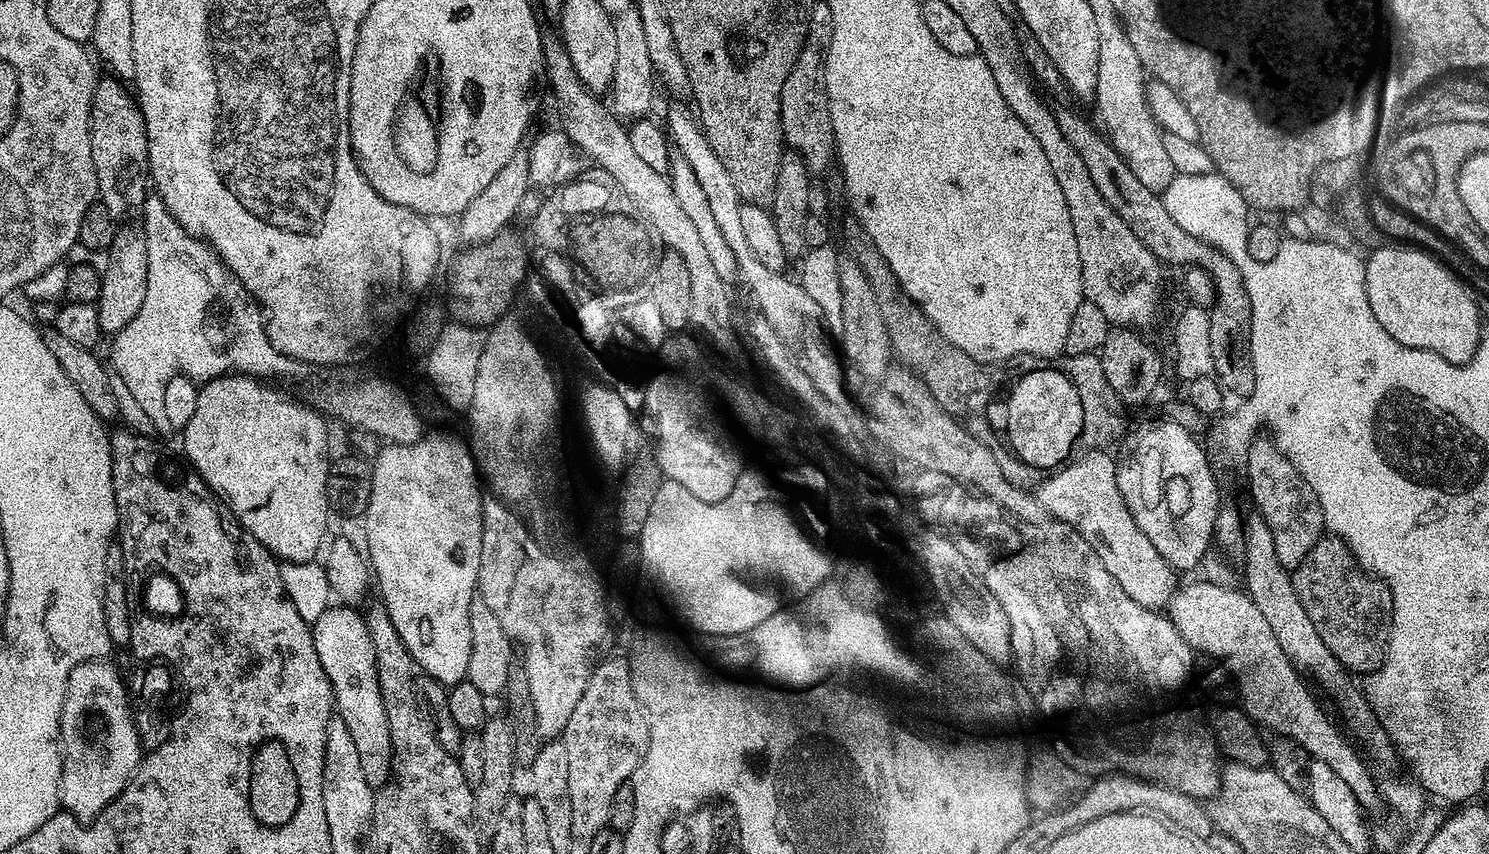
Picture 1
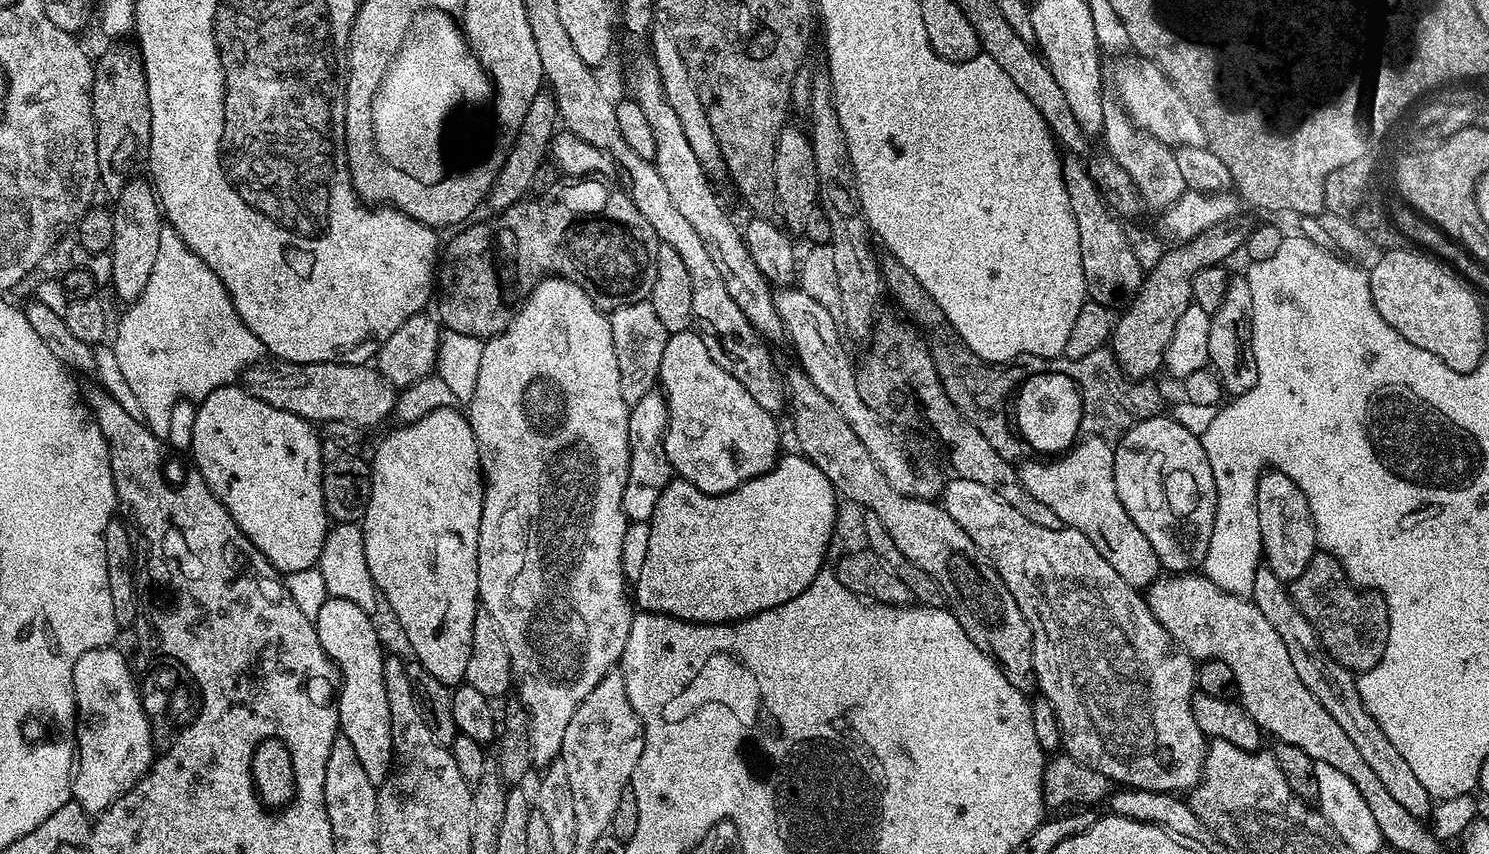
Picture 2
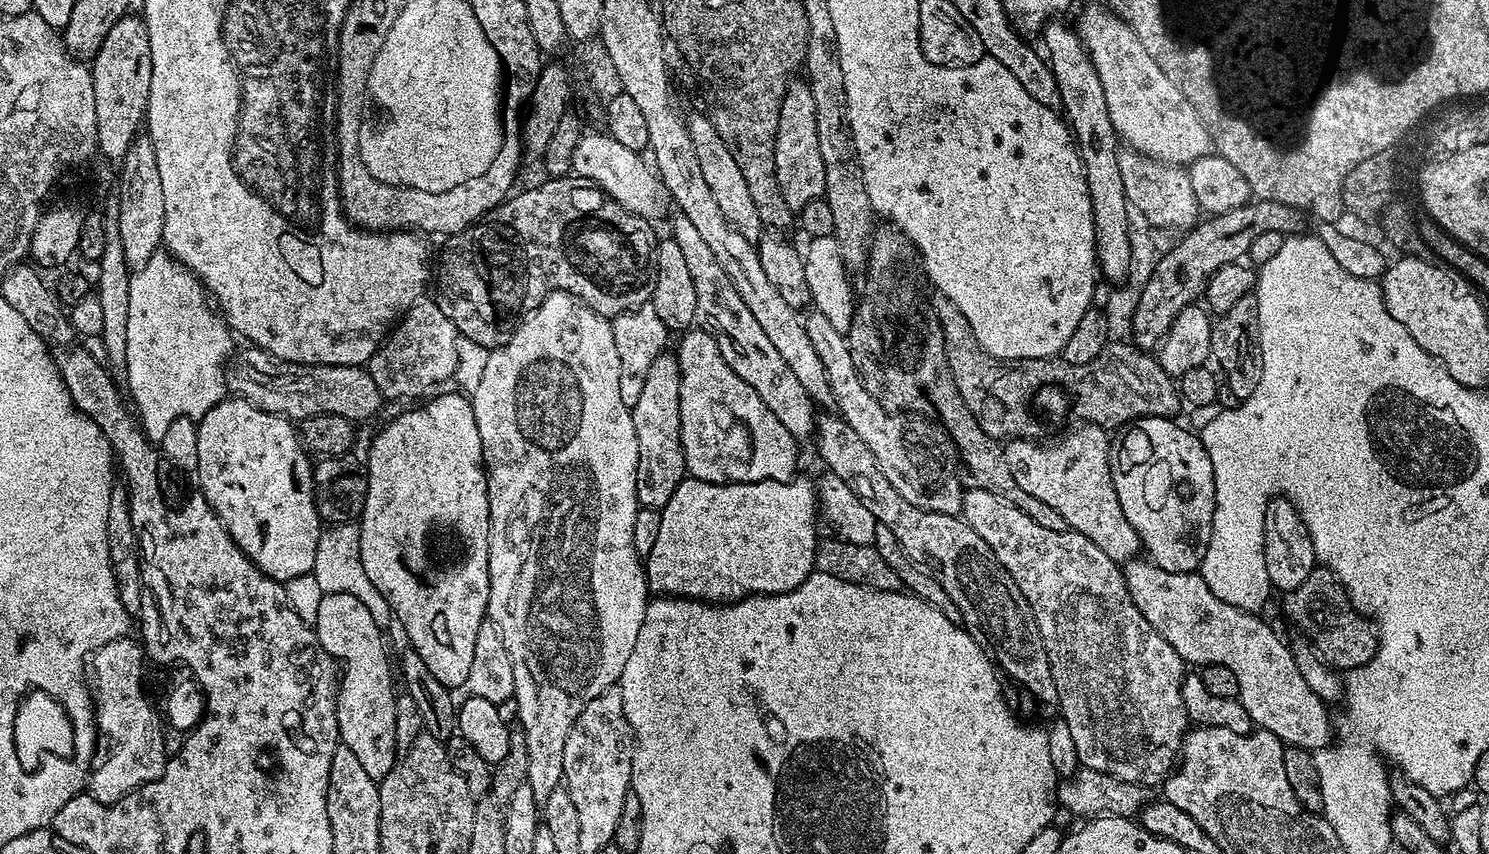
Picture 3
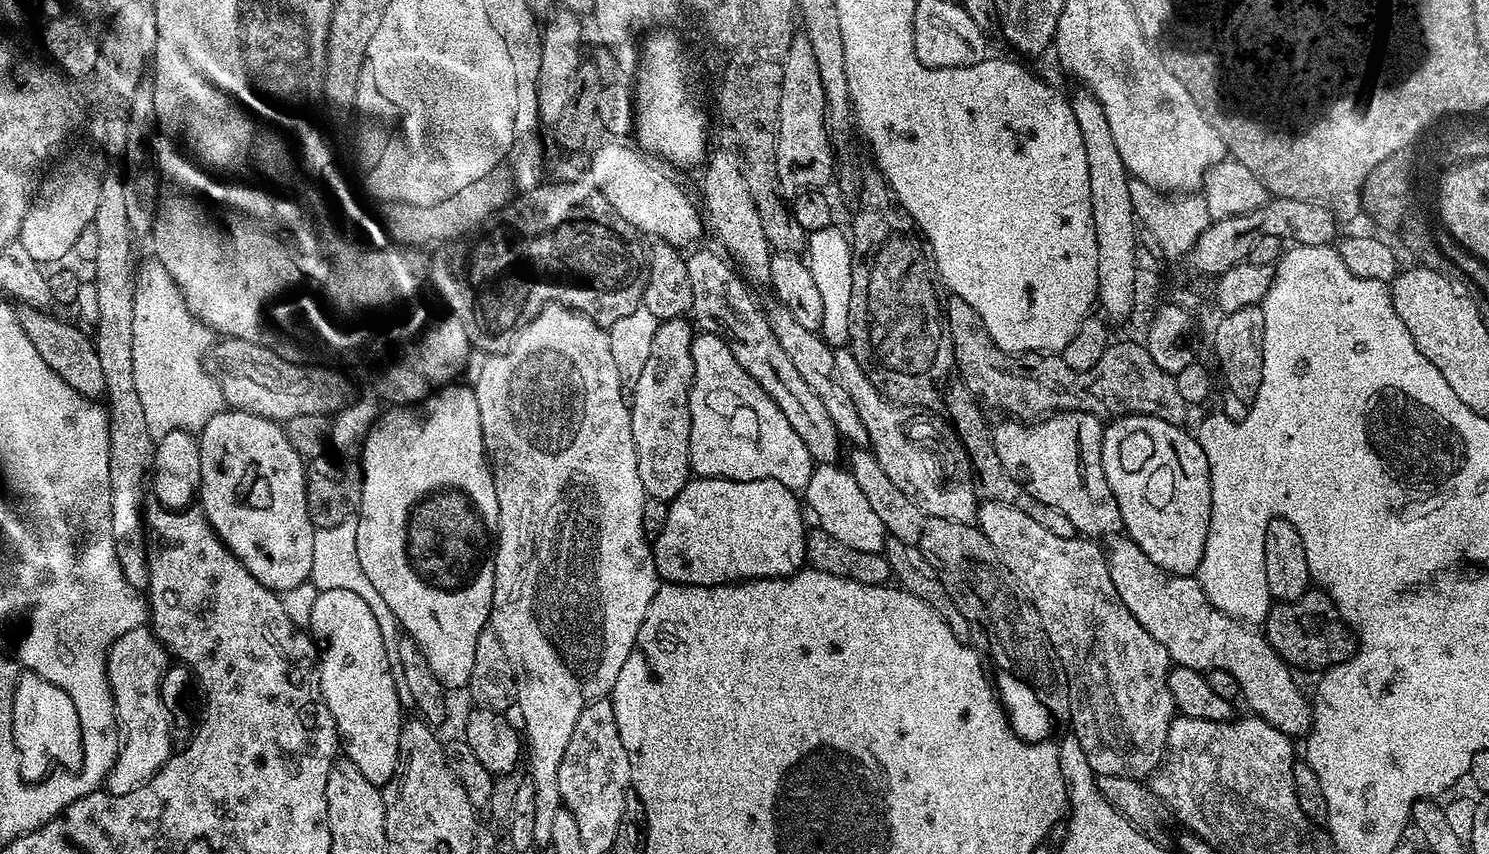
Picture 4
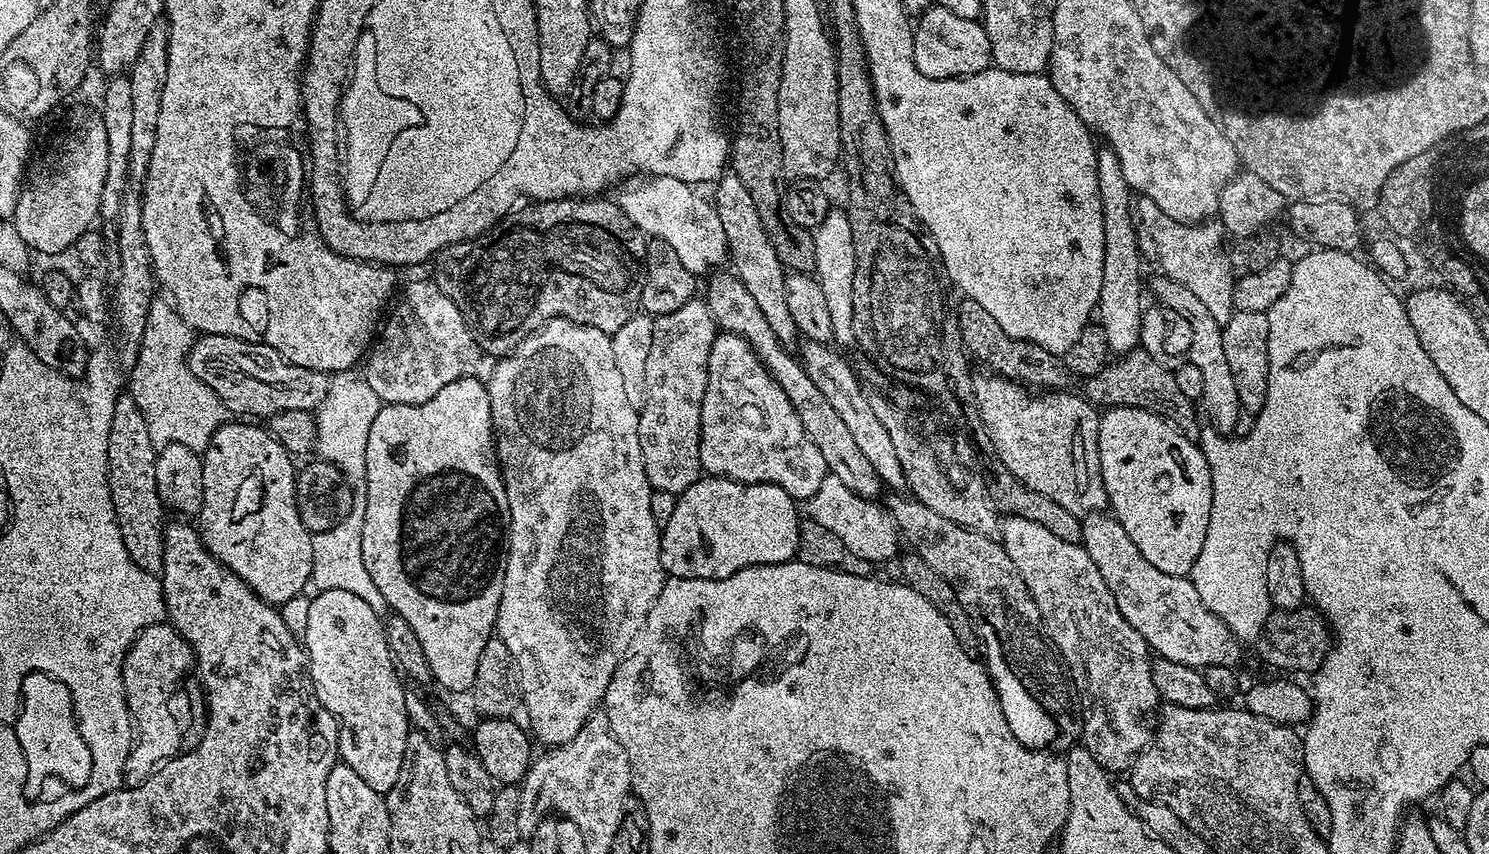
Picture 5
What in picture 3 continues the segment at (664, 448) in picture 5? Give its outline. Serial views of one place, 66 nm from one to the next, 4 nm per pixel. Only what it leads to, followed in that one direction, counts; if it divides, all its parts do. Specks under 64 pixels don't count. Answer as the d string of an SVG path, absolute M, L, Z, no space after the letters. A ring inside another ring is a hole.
M671 351L661 352L658 358L654 358L654 366L650 366L650 374L646 374L646 382L642 382L642 394L638 394L638 402L631 405L632 417L634 418L634 434L638 434L638 474L636 475L636 497L642 508L662 509L666 502L670 502L670 494L686 478L684 466L684 451L680 445L680 364L676 361L675 355Z

